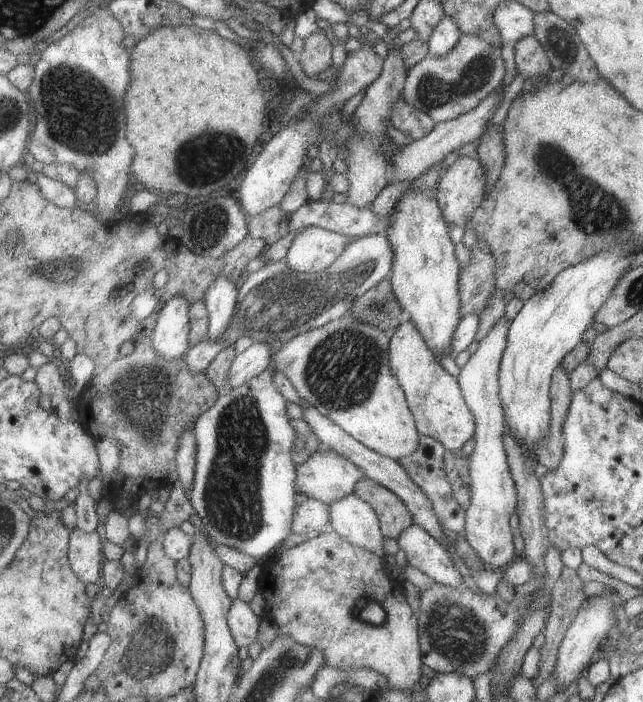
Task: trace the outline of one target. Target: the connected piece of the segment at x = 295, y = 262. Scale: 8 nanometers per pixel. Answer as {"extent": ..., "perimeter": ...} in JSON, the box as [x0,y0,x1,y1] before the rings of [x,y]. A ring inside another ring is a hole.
{"extent":[285,226,348,274],"perimeter":[[[308,226],[296,234],[285,261],[292,270],[318,274],[339,258],[348,242],[346,235]]]}

